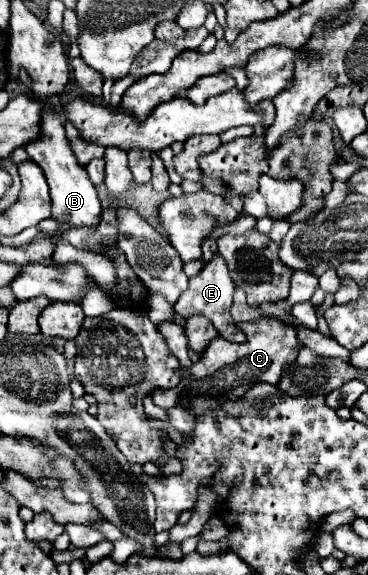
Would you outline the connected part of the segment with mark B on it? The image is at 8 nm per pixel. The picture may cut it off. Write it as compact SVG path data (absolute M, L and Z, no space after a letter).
M44 106L40 112L40 138L28 142L26 152L30 158L44 170L46 182L52 196L52 218L70 226L94 226L100 222L100 202L94 190L94 184L88 180L88 174L82 164L78 164L68 138L62 126L62 112L56 106Z

